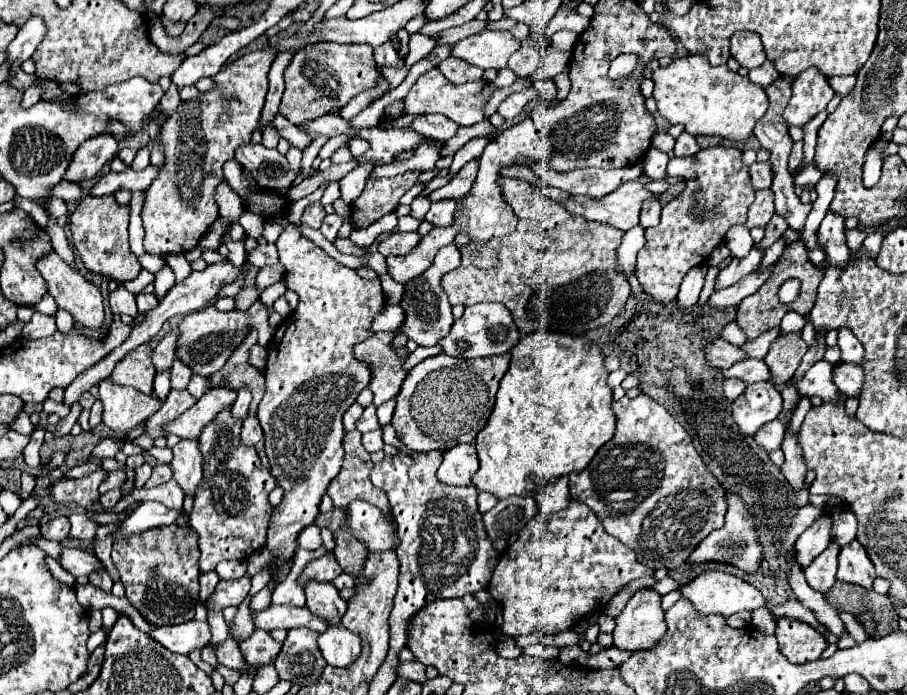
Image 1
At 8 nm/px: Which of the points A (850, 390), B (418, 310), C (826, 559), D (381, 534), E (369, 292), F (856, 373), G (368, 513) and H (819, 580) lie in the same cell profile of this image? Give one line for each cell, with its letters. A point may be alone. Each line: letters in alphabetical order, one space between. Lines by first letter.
A F
B
C H
D G
E

